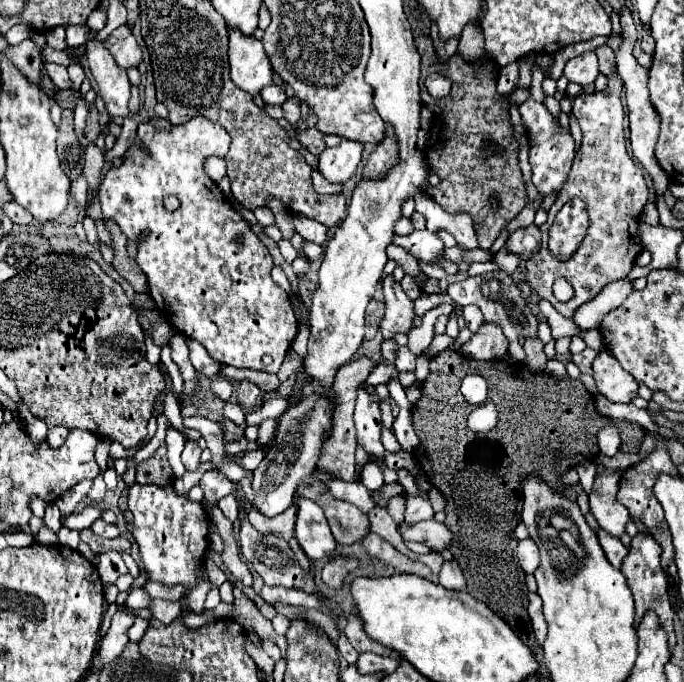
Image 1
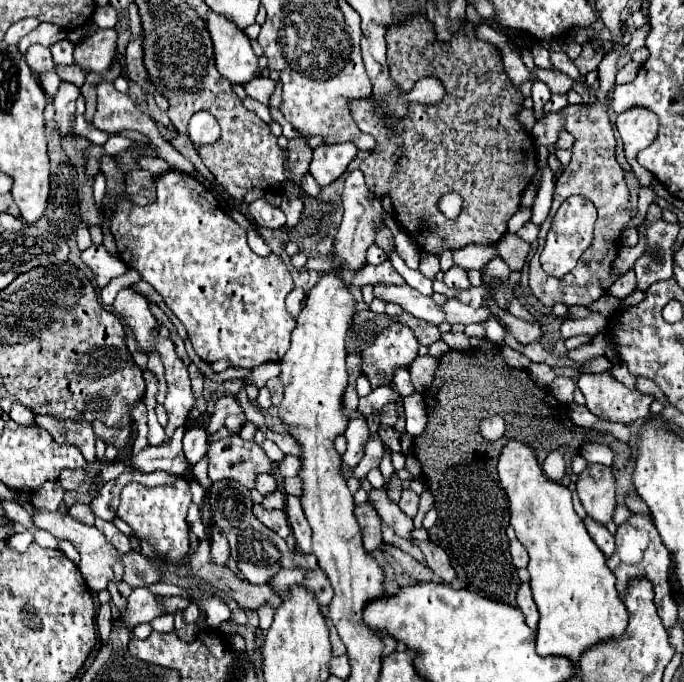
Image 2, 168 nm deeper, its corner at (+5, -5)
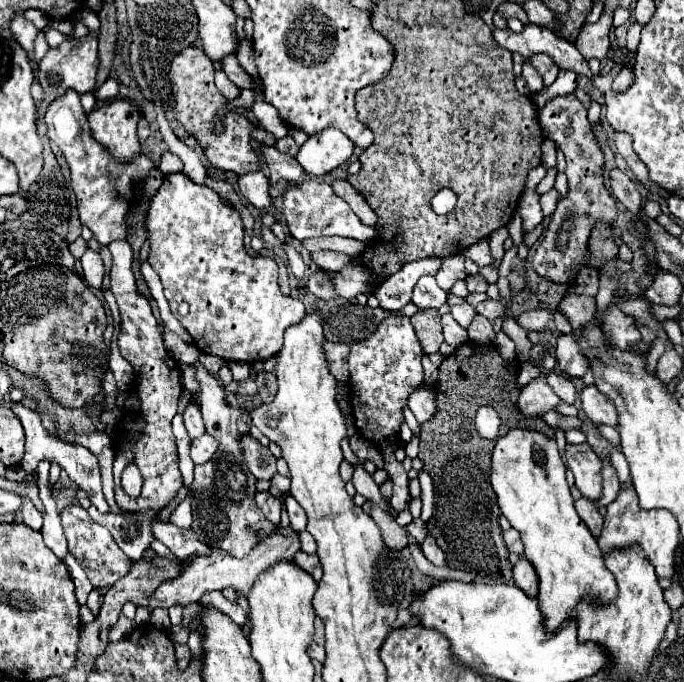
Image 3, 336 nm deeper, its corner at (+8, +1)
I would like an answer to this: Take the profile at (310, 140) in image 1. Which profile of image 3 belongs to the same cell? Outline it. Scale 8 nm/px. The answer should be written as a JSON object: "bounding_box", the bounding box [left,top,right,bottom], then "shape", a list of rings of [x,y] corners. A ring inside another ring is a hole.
{"bounding_box":[275,136,299,156],"shape":[[[285,136],[285,138],[277,140],[275,148],[277,148],[279,152],[283,152],[283,154],[289,154],[289,156],[295,156],[295,154],[299,152],[299,146],[295,144],[295,140],[293,140],[291,136]]]}

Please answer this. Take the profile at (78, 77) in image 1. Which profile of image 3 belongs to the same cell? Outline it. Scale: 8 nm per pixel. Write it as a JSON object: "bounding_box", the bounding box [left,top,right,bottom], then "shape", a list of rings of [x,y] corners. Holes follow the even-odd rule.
{"bounding_box":[45,90,153,246],"shape":[[[65,90],[63,96],[57,96],[49,104],[45,122],[49,128],[51,142],[55,142],[63,150],[65,160],[69,164],[71,186],[77,196],[81,222],[91,228],[93,238],[103,246],[111,244],[113,240],[125,238],[127,236],[125,214],[129,208],[129,200],[133,198],[131,186],[135,186],[139,180],[147,176],[147,172],[153,168],[153,162],[143,154],[127,162],[117,162],[111,156],[111,152],[91,136],[87,114],[83,112],[79,94],[75,90]]]}

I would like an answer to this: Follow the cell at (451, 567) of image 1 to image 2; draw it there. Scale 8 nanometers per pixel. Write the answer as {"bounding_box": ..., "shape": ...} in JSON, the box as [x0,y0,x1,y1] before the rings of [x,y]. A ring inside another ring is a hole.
{"bounding_box":[420,542,456,584],"shape":[[[420,542],[420,548],[422,548],[424,556],[426,556],[426,564],[428,564],[446,584],[450,584],[450,582],[454,580],[456,572],[454,572],[454,568],[450,566],[448,554],[446,554],[440,546],[436,546],[436,544],[432,544],[432,542]]]}

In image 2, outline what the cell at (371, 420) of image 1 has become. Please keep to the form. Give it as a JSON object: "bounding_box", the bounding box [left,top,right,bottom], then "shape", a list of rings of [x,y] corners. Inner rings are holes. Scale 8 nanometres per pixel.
{"bounding_box":[342,418,368,468],"shape":[[[352,418],[348,422],[348,428],[344,432],[344,436],[348,438],[348,450],[342,456],[344,464],[348,468],[356,468],[358,462],[364,456],[364,444],[368,442],[368,424],[364,418]]]}

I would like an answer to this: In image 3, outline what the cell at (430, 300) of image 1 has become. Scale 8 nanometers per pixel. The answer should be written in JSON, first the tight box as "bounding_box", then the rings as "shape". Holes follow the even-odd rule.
{"bounding_box":[421,354,437,386],"shape":[[[423,354],[421,363],[425,374],[425,384],[427,386],[435,386],[435,382],[437,382],[437,368],[431,364],[431,360],[427,358],[427,354]]]}

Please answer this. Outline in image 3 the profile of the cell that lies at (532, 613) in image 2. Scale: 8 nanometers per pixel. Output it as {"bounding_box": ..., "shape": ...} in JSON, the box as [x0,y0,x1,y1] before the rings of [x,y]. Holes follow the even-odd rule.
{"bounding_box":[513,558,537,598],"shape":[[[521,558],[515,566],[513,566],[513,582],[517,588],[521,588],[529,598],[537,596],[537,576],[533,566],[529,564],[529,560]]]}

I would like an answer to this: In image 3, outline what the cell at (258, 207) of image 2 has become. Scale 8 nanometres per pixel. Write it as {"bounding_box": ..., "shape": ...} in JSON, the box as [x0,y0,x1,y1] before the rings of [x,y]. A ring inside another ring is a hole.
{"bounding_box":[239,172,273,210],"shape":[[[251,172],[245,176],[239,176],[239,188],[241,196],[253,204],[259,210],[271,210],[273,200],[269,196],[269,180],[263,172]]]}

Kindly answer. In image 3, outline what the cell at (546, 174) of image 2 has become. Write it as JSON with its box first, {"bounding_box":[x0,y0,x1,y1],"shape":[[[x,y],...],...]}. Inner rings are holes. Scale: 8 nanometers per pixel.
{"bounding_box":[541,190,559,218],"shape":[[[549,190],[547,194],[543,194],[541,196],[541,208],[543,208],[543,216],[545,218],[549,218],[549,214],[553,214],[553,210],[555,210],[555,206],[557,206],[557,200],[559,200],[559,194],[557,194],[557,190]]]}

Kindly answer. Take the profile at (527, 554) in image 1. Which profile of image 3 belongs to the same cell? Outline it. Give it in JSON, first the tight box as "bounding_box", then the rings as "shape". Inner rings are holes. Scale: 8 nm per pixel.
{"bounding_box":[503,530,523,556],"shape":[[[507,530],[503,532],[503,538],[505,538],[505,544],[507,544],[507,550],[509,552],[515,552],[519,556],[523,556],[523,542],[521,542],[521,536],[517,530]]]}

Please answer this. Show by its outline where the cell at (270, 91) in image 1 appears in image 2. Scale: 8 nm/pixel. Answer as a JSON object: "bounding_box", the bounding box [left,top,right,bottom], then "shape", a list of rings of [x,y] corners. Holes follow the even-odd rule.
{"bounding_box":[244,78,274,104],"shape":[[[252,78],[248,84],[244,84],[244,90],[250,98],[262,102],[262,104],[268,104],[270,100],[270,94],[274,92],[274,80],[272,78]]]}

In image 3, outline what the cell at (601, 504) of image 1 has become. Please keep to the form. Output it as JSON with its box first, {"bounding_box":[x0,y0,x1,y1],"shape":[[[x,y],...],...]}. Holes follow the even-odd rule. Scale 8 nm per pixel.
{"bounding_box":[567,444,603,502],"shape":[[[567,444],[567,466],[571,468],[575,476],[575,486],[579,488],[579,492],[587,500],[599,502],[597,498],[601,498],[601,466],[603,464],[599,456],[591,450],[591,446]]]}

